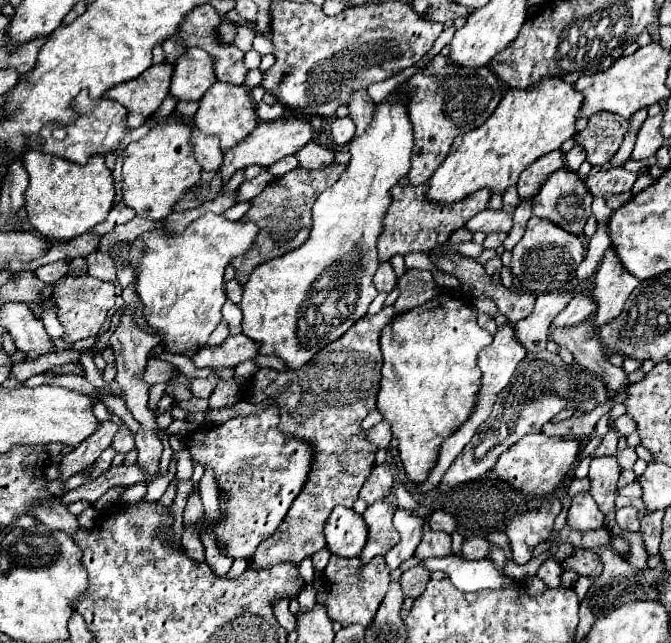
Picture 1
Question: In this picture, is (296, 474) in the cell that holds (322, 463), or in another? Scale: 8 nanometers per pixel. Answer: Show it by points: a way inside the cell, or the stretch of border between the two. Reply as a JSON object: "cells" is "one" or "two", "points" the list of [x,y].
{"cells":"two","points":[[279,526],[285,519],[291,504],[307,483],[307,478],[313,465],[314,454],[314,448],[305,439],[285,436],[281,432],[280,422]]}

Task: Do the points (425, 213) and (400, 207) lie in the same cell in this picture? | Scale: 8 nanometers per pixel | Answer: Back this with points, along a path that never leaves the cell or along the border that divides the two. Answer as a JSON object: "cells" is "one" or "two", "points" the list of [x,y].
{"cells":"one","points":[[408,217]]}

